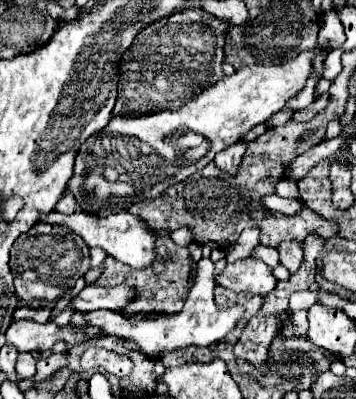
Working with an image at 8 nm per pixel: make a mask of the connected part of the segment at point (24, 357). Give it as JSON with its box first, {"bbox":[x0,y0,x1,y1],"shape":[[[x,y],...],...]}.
{"bbox":[16,352,36,380],"shape":[[[22,352],[18,356],[18,362],[16,362],[16,374],[24,380],[24,378],[32,378],[36,374],[36,362],[32,358],[32,354],[28,352]]]}

